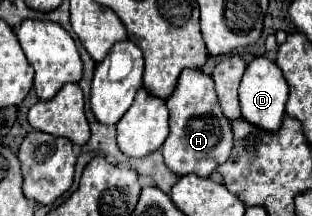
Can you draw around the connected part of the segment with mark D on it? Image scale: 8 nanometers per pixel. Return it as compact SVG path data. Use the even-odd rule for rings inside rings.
M257 56L247 64L247 70L245 70L241 86L239 86L241 114L251 124L255 124L267 132L275 132L281 126L281 120L285 116L287 94L289 94L289 86L285 82L283 72L277 68L277 64L273 60L269 60L267 56Z

